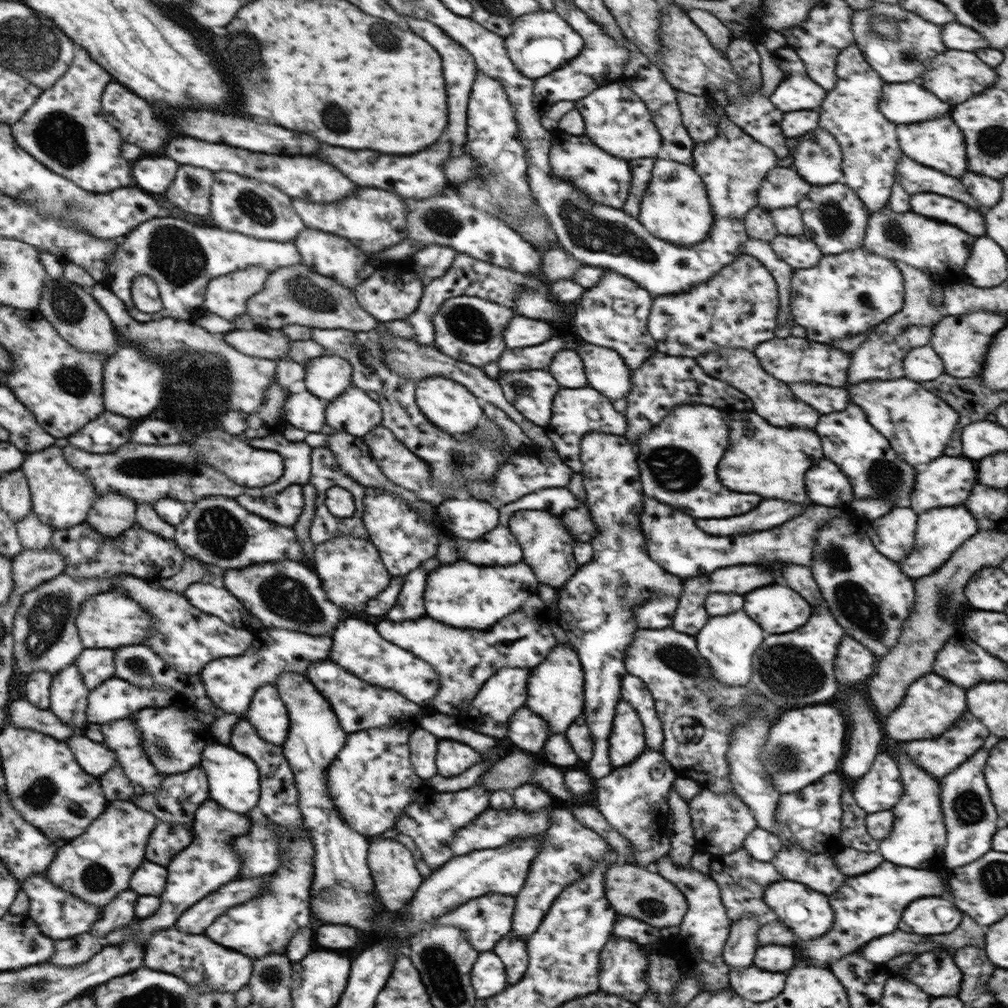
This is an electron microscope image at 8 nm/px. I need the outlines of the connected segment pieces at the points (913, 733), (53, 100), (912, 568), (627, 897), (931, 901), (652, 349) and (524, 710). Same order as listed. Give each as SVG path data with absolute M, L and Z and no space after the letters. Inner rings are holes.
M930 672L910 684L902 703L883 722L888 736L906 743L942 735L966 711L966 692L946 677Z
M80 47L73 64L65 74L54 84L54 87L41 91L38 100L24 113L20 120L12 125L14 139L26 152L34 152L37 160L42 160L46 168L58 172L58 175L71 180L88 192L106 194L116 188L124 188L132 184L132 164L122 158L122 136L114 125L110 125L102 112L102 96L109 83L114 83L113 76L106 72L102 66L98 66L96 60L90 58L90 54Z
M964 504L936 507L924 511L917 515L916 536L914 536L916 553L910 554L902 562L898 562L900 570L912 580L930 575L942 566L962 543L976 535L978 531L980 531L980 525L978 525L976 517Z
M617 862L610 866L604 874L604 888L606 898L610 900L612 908L622 916L634 916L646 924L661 928L680 926L688 906L684 894L671 882L664 879L658 872L648 872L644 867L632 866L632 863Z
M928 896L914 900L902 912L902 920L898 928L902 932L932 936L932 934L948 934L958 928L962 920L962 912L948 900L938 896Z
M604 269L598 286L586 290L584 296L580 298L580 304L576 306L574 312L574 326L584 342L616 350L624 358L625 366L634 372L641 368L643 362L650 356L656 354L655 340L646 330L650 310L652 310L652 294L647 289L638 288L634 280L614 270ZM616 308L620 310L628 308L628 310L624 310L626 314L622 314Z
M524 706L514 712L508 722L510 722L508 738L512 740L512 746L520 746L532 752L544 748L548 740L548 723L538 713Z

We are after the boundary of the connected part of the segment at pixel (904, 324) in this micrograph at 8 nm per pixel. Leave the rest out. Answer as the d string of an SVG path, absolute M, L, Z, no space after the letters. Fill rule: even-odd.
M896 262L896 266L901 270L904 278L904 306L898 313L890 316L883 323L876 325L872 340L866 338L860 348L852 354L852 368L848 372L848 384L856 384L862 380L872 380L872 378L900 378L905 376L904 368L900 366L902 360L906 357L906 352L912 347L924 346L930 344L928 336L932 336L932 328L936 322L940 322L947 313L941 305L936 307L932 304L932 294L936 294L934 290L940 290L941 284L935 283L926 276L922 270L912 268L904 262Z

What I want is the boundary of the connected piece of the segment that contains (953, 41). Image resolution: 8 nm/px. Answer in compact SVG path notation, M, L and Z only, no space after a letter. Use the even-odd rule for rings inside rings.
M956 21L942 26L942 41L949 49L968 52L990 47L986 37L983 37L977 30Z

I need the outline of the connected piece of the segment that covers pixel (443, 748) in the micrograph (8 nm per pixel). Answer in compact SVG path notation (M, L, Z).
M439 739L436 756L437 773L446 781L453 776L473 768L480 760L480 754L467 744L457 740Z

